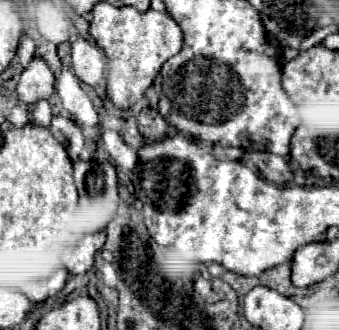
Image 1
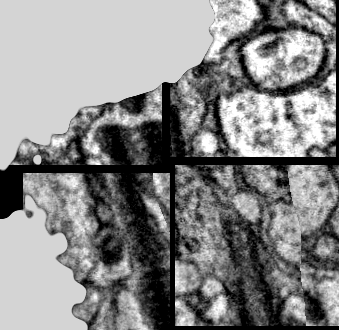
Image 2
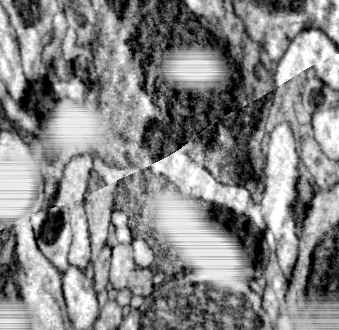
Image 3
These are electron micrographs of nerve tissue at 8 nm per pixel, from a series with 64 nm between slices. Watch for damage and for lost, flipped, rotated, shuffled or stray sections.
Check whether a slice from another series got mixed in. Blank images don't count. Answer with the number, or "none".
3

